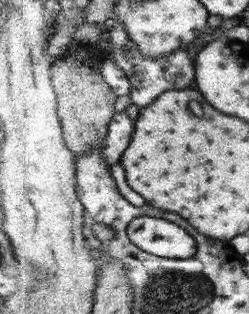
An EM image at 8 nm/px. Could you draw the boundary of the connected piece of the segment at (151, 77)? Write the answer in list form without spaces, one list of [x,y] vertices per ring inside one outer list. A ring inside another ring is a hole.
[[[117,21],[110,35],[113,52],[109,57],[114,59],[116,64],[127,72],[133,84],[133,91],[130,93],[132,102],[140,106],[140,108],[150,106],[152,102],[156,102],[161,94],[169,90],[174,90],[174,88],[184,90],[196,80],[197,66],[186,49],[178,49],[172,54],[161,57],[146,56],[139,44],[132,40],[127,24],[124,21]]]

